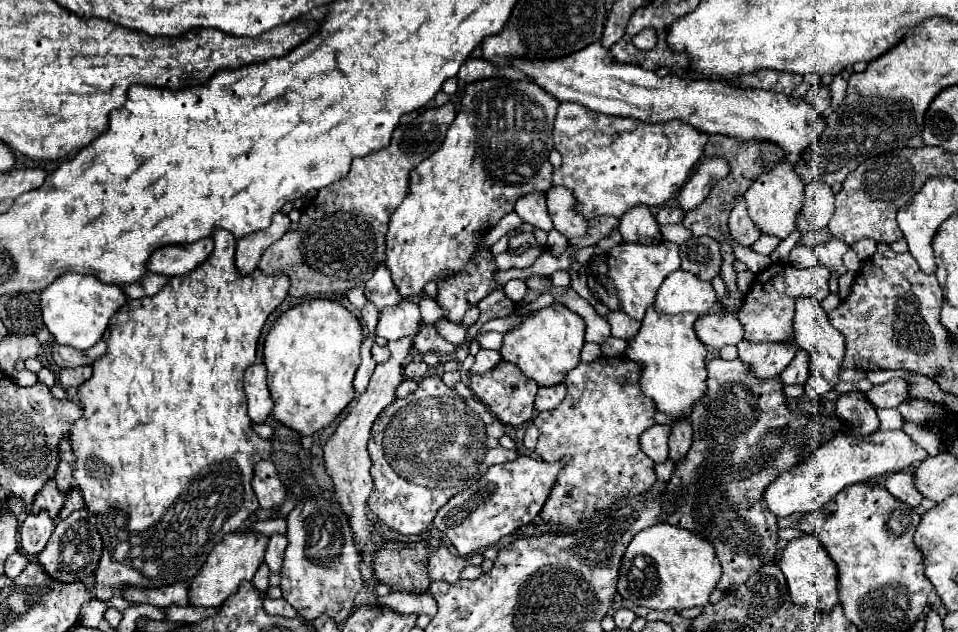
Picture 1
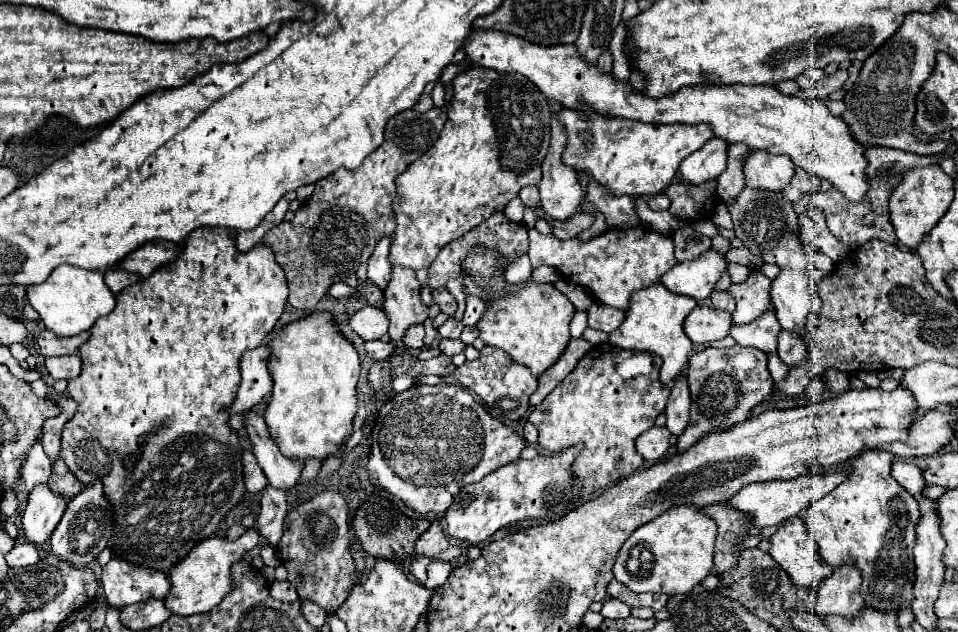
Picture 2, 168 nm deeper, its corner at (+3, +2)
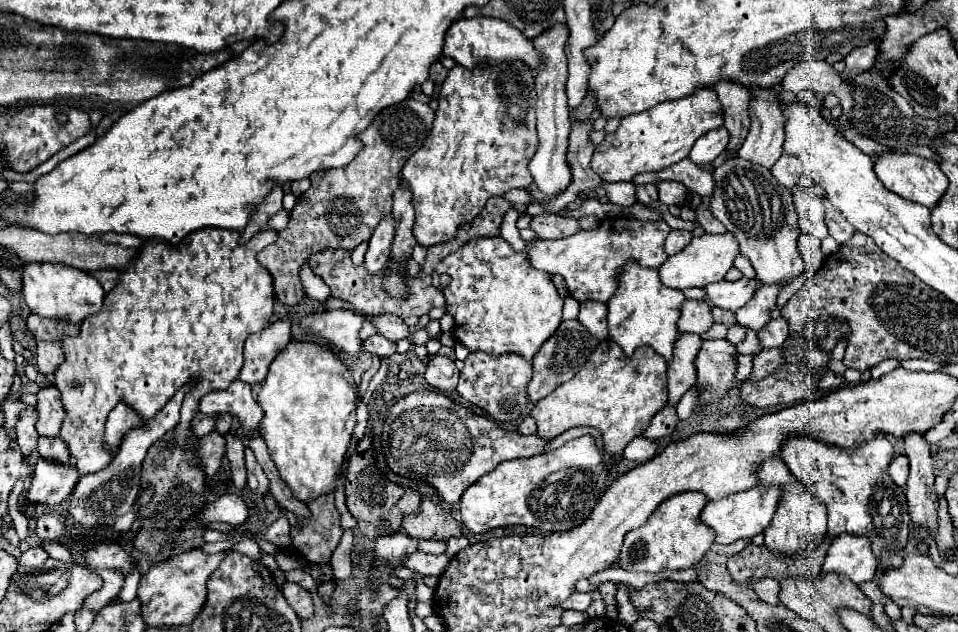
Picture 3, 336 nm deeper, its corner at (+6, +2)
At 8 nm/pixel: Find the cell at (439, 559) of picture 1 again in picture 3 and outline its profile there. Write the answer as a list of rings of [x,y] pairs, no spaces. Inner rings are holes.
[[[431,496],[421,498],[419,512],[407,514],[401,528],[405,530],[405,534],[419,540],[447,540],[451,536],[463,534],[463,526],[451,514],[447,514]]]

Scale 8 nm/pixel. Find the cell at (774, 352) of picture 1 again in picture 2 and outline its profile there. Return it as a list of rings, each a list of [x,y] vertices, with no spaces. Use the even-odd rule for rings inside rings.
[[[766,312],[758,320],[744,324],[744,326],[732,326],[730,336],[740,344],[740,346],[754,346],[766,354],[776,352],[776,342],[780,334],[780,324],[776,322],[774,312]]]

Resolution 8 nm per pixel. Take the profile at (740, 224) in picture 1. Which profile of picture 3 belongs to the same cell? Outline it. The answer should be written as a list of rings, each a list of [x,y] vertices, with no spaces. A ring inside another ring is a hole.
[[[717,82],[717,86],[713,88],[723,104],[725,128],[731,134],[727,150],[731,150],[729,158],[733,158],[737,156],[737,150],[743,144],[749,130],[749,90],[745,90],[745,86],[737,86],[737,82]]]

